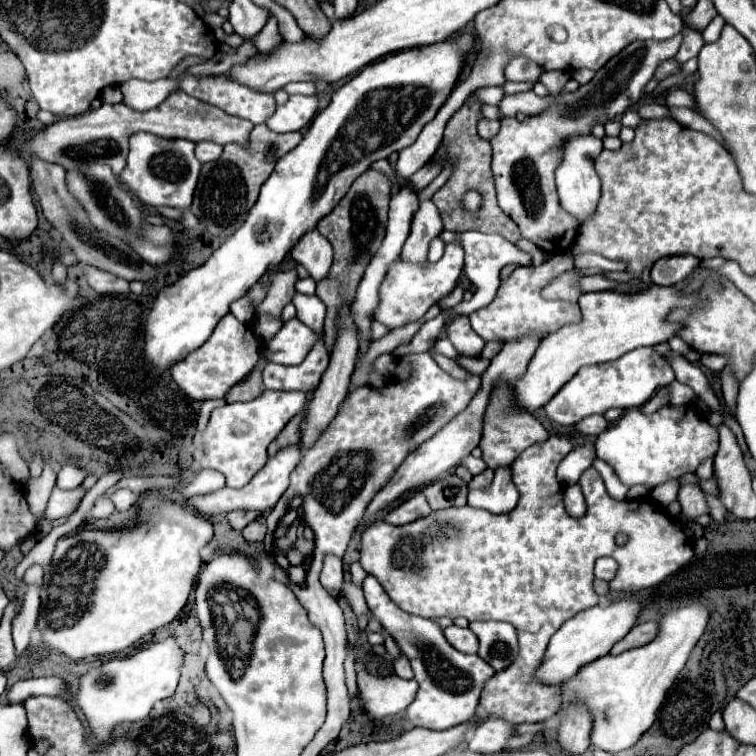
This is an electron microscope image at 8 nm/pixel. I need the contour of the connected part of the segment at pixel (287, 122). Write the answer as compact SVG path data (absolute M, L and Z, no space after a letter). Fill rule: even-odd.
M292 95L286 105L276 107L276 113L266 121L266 125L276 133L290 133L304 129L318 113L318 97Z

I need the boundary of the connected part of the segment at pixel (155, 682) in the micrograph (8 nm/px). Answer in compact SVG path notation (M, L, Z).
M168 637L160 643L152 643L148 649L138 651L132 657L110 659L96 669L90 669L80 677L80 687L76 689L76 705L84 713L96 741L106 741L112 729L124 721L144 719L156 701L172 697L180 679L180 665L184 663L184 653L176 643L176 637Z

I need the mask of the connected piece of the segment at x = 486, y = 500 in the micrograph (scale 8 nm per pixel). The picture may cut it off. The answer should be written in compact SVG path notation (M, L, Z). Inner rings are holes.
M504 467L504 469L496 469L494 481L488 489L468 493L468 505L486 509L490 513L508 513L516 507L518 497L520 493L512 481L512 471L510 467Z

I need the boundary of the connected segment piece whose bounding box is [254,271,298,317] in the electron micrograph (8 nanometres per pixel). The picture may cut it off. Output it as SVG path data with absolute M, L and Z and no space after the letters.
M278 271L274 273L266 283L266 297L260 305L254 307L256 315L272 315L280 317L286 303L292 301L292 295L296 293L294 283L298 275L296 271Z

